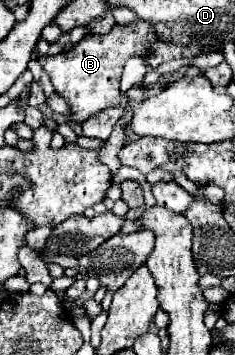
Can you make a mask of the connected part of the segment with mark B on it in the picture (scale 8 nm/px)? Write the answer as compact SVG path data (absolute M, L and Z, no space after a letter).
M137 20L135 24L127 24L127 26L117 24L117 26L113 26L113 30L109 34L103 34L103 36L87 34L71 50L59 52L55 56L39 56L37 60L43 66L43 70L49 74L55 90L65 98L69 112L71 112L69 114L71 122L83 124L93 114L97 114L105 108L111 108L111 106L119 106L121 72L123 72L127 58L131 58L133 54L145 58L145 62L155 68L171 58L183 58L183 56L191 58L205 50L215 50L215 48L203 48L197 44L177 46L177 44L157 42L153 26L143 20Z

